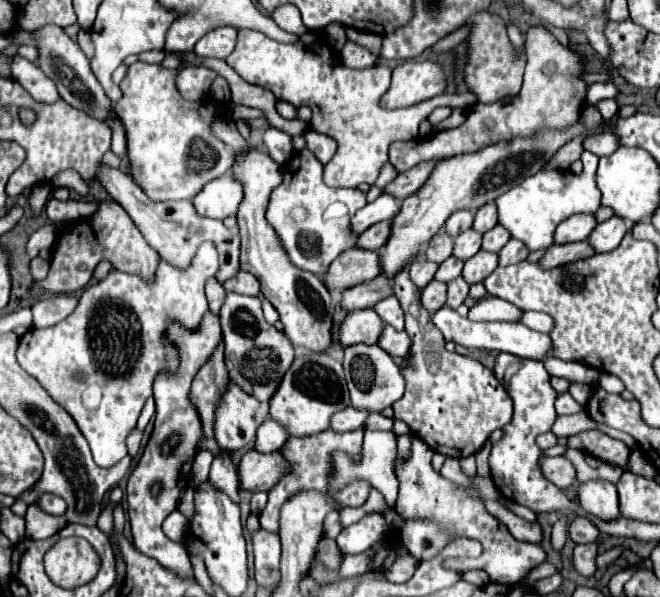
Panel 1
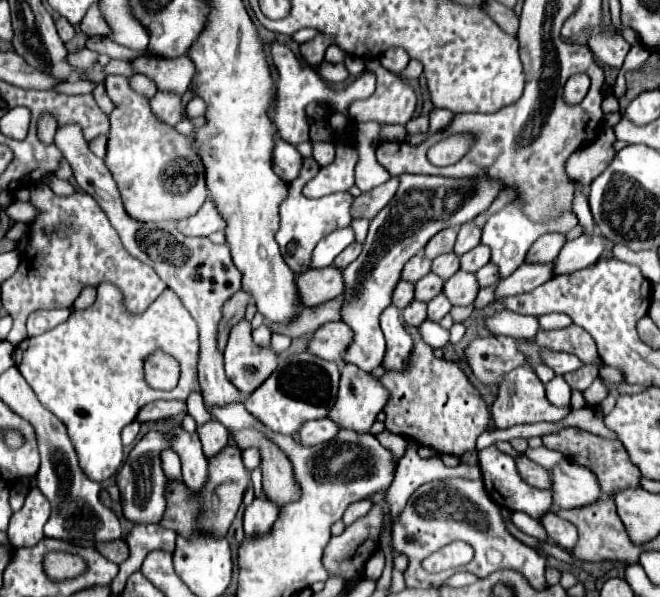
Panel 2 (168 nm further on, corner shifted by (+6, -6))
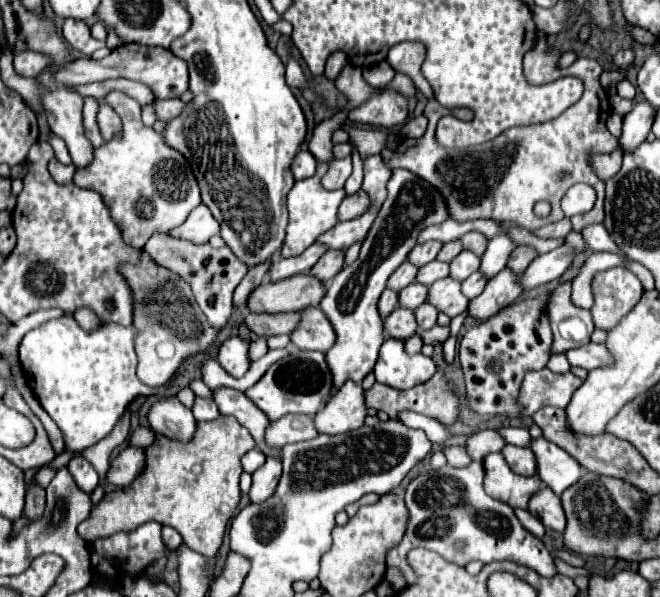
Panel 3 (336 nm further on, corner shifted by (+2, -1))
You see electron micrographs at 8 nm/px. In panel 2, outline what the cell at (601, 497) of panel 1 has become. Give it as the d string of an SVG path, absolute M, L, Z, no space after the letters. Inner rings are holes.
M560 460L550 468L552 474L552 502L558 508L578 508L592 504L600 498L600 484L588 468L572 462Z

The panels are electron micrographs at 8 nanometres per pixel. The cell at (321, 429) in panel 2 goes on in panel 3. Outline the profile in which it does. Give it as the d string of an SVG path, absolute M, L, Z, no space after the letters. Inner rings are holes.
M284 415L284 419L270 423L266 431L266 443L272 447L284 447L288 443L310 441L316 435L318 431L312 415Z

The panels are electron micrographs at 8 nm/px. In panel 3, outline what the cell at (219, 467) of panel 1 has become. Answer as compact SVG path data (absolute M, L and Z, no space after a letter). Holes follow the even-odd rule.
M196 397L196 403L192 407L192 413L194 413L194 417L200 423L202 421L216 421L216 417L220 417L220 411L218 411L216 403L210 401L210 399L200 399L200 397Z

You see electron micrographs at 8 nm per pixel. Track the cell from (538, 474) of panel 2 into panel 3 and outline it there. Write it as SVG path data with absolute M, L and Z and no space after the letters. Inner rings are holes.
M506 445L502 449L504 459L508 461L510 469L516 471L518 475L536 475L536 459L532 449L526 447L516 447L516 445Z

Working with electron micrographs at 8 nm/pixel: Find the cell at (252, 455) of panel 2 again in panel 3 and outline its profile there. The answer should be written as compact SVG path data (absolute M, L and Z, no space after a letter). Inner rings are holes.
M254 447L254 451L248 451L248 453L242 457L242 469L244 469L246 473L254 473L256 469L260 469L260 467L264 465L264 461L266 461L264 453Z

